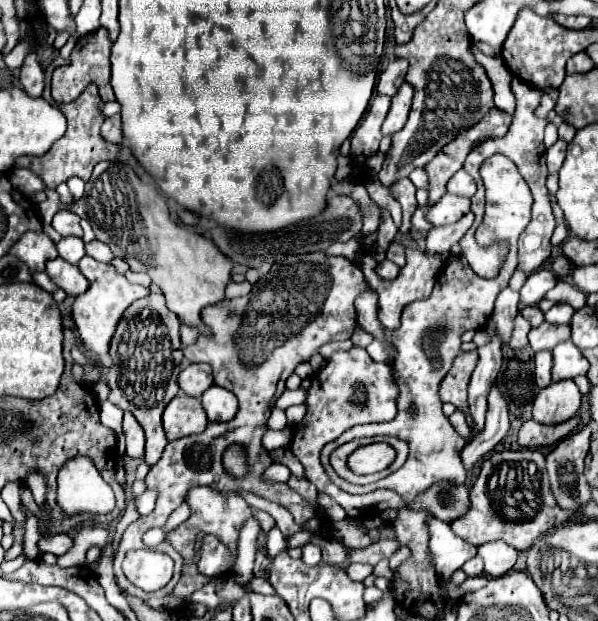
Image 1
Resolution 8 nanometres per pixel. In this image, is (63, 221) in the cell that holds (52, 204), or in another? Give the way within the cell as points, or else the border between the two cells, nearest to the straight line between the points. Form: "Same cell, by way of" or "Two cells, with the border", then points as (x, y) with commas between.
Two cells, with the border (51, 224), (53, 217), (59, 211), (61, 211), (61, 209), (70, 209)

